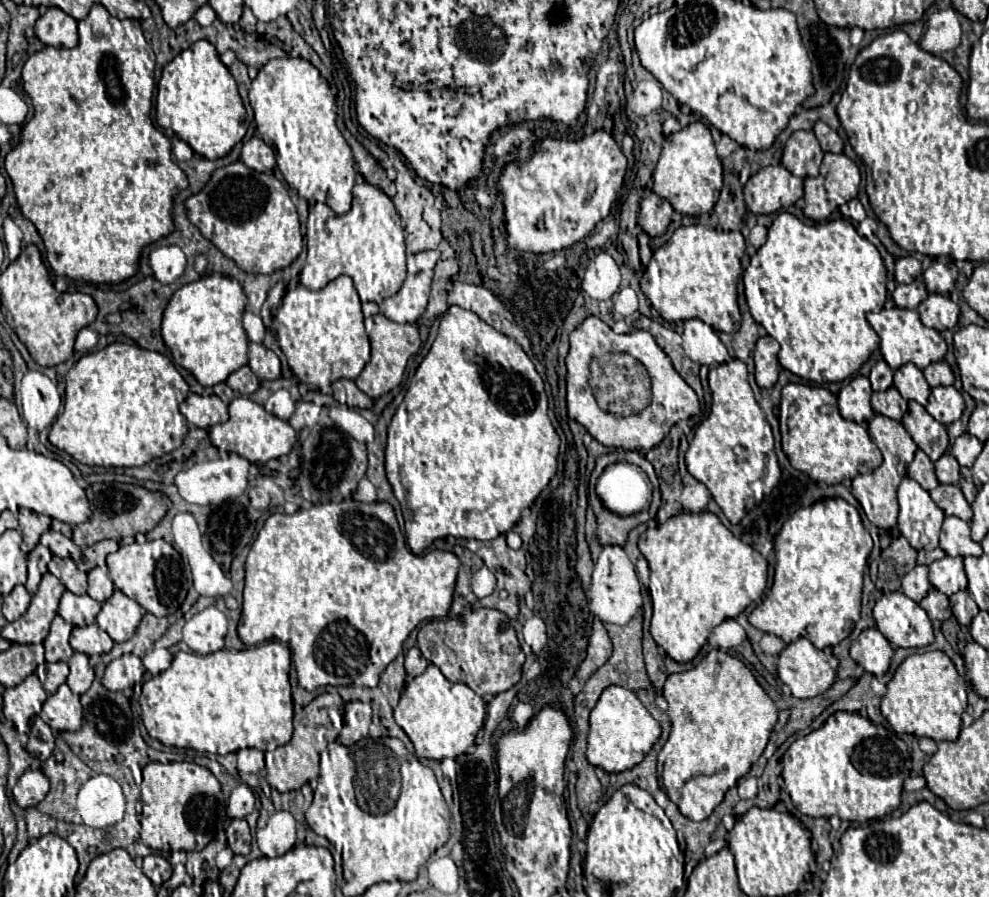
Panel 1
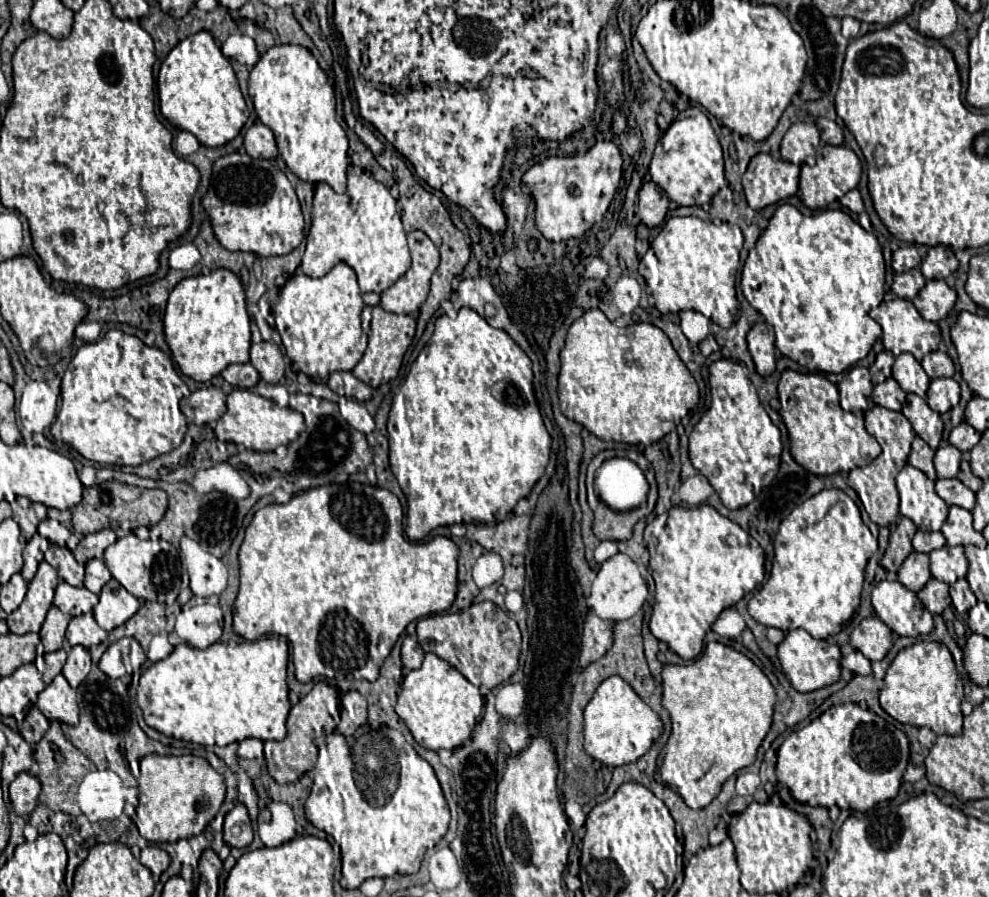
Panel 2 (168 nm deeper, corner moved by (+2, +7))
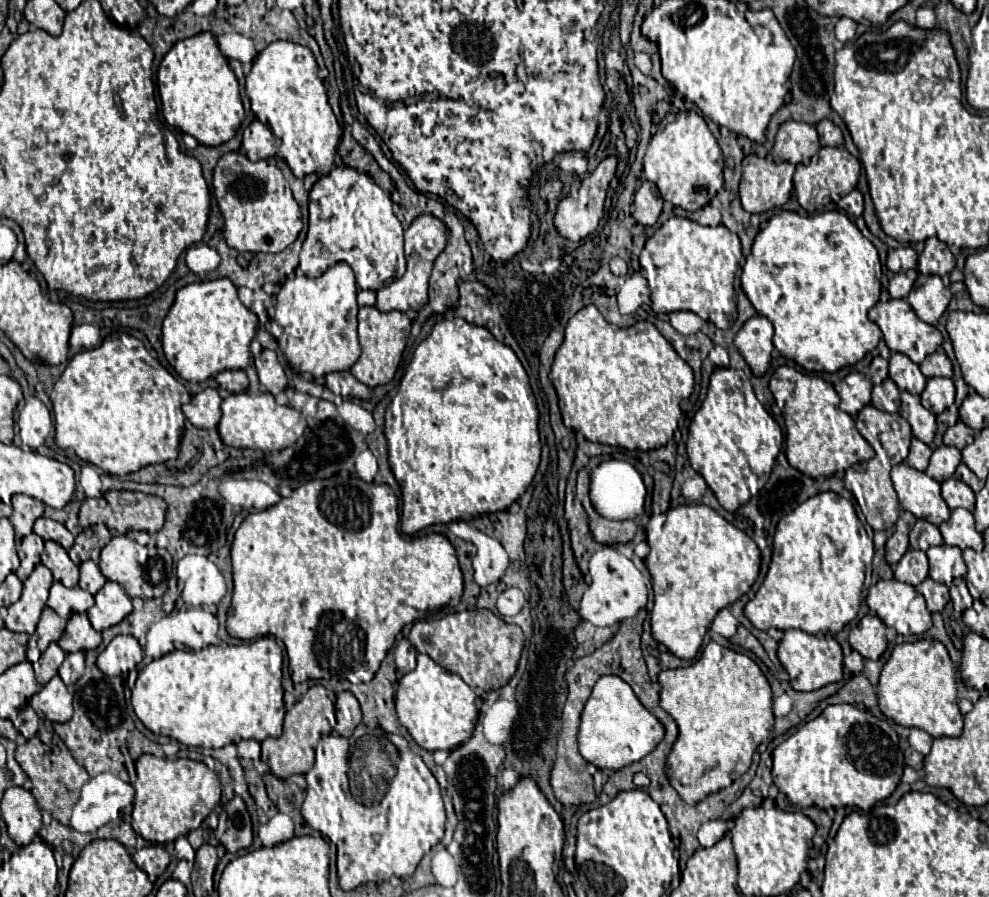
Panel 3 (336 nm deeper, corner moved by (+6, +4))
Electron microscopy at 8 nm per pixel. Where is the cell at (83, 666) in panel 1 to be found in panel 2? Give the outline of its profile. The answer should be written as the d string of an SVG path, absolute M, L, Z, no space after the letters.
M75 645L75 647L71 647L69 657L67 657L65 665L63 665L63 675L69 681L69 685L73 689L77 689L77 685L89 675L89 667L91 667L89 651L85 647L81 647L81 645Z

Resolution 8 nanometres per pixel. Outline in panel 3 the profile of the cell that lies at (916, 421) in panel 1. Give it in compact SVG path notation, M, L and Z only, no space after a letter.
M901 392L901 408L899 408L899 414L911 424L913 434L921 442L933 444L933 436L935 436L935 430L937 430L935 414L921 406L919 396L913 396L909 392Z

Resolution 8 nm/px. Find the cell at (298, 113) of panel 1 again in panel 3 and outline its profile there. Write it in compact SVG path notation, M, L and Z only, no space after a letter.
M283 40L269 44L255 58L245 88L251 110L273 132L279 142L279 154L297 178L307 174L327 176L335 168L335 154L343 132L327 102L327 90L309 48Z

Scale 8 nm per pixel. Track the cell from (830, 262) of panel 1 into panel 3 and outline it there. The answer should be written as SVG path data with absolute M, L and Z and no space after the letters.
M781 210L777 212L769 224L757 234L755 242L753 242L751 252L746 256L746 262L742 267L741 286L743 292L747 294L749 302L753 304L753 308L771 320L773 328L775 328L775 336L773 336L773 344L775 348L789 360L797 362L801 368L809 370L809 372L837 372L843 366L853 366L855 362L859 362L867 352L871 352L879 340L881 340L881 330L877 324L873 324L867 318L867 312L879 302L879 290L881 290L881 263L877 248L859 232L859 228L843 214L837 210L831 212L823 212L823 214L813 214L813 216L799 216L797 212L789 212L789 210Z

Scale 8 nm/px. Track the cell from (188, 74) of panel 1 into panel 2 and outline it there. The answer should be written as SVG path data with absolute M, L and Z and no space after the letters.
M199 31L173 47L161 63L157 91L161 115L171 125L193 133L207 147L221 147L235 139L249 117L235 71L209 31Z

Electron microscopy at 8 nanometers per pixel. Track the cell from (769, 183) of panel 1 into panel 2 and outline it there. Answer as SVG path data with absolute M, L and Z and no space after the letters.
M759 153L749 161L749 167L747 167L745 175L743 175L743 189L745 189L745 197L747 197L749 207L759 211L759 209L763 209L767 205L789 199L789 197L793 197L797 193L797 189L799 189L799 167L793 165L793 163L781 161L781 159L775 161L767 153Z

